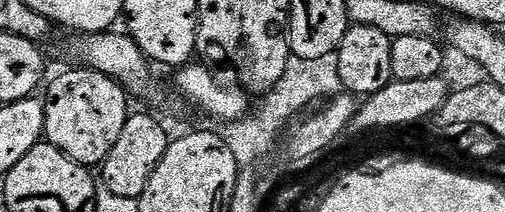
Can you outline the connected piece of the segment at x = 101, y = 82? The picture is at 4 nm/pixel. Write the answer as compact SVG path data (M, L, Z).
M92 69L77 70L81 71L65 71L53 84L48 84L49 92L43 95L44 138L67 157L93 169L105 162L107 153L119 141L119 133L123 133L125 120L131 114L130 100L124 86L110 75Z

